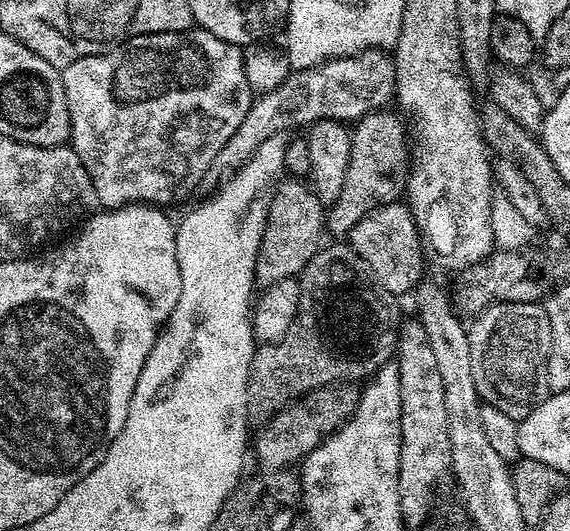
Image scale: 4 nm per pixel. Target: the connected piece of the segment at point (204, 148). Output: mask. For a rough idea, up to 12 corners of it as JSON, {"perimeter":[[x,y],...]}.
{"perimeter":[[193,28],[63,67],[101,207],[197,192],[254,101]]}

